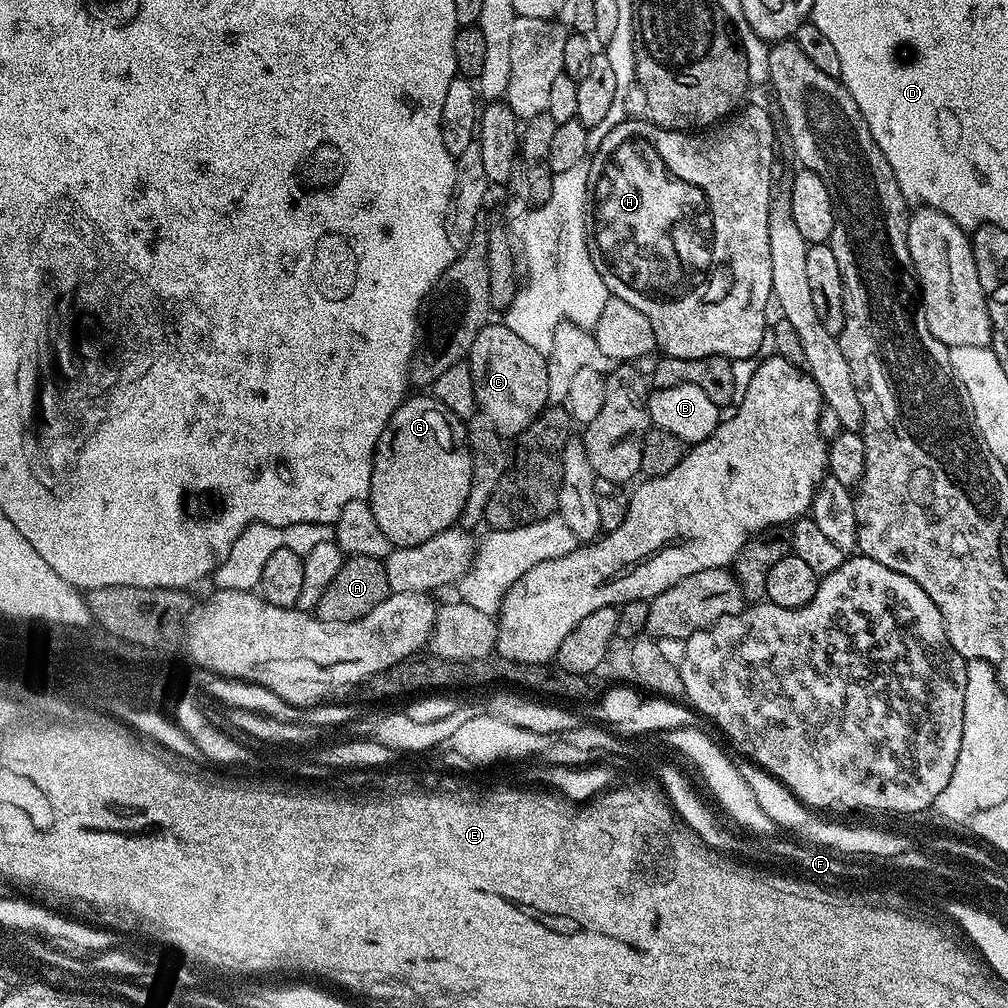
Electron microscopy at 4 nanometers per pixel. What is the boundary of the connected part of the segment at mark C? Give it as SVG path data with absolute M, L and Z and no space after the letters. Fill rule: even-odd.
M489 322L478 330L478 338L474 338L474 346L470 346L468 359L470 374L474 378L474 398L477 409L494 422L498 434L505 438L515 438L521 436L539 418L540 413L549 407L548 402L548 362L545 353L534 350L534 346L529 346L514 330L508 328L507 323Z

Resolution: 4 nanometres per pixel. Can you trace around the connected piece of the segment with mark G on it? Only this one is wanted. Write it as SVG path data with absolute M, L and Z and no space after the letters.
M409 395L398 406L378 442L372 459L370 490L366 497L368 505L374 510L374 519L393 548L418 546L418 542L426 542L434 538L434 534L442 534L442 530L453 527L464 513L472 485L472 455L465 421L448 415L431 395L416 395L420 396Z

